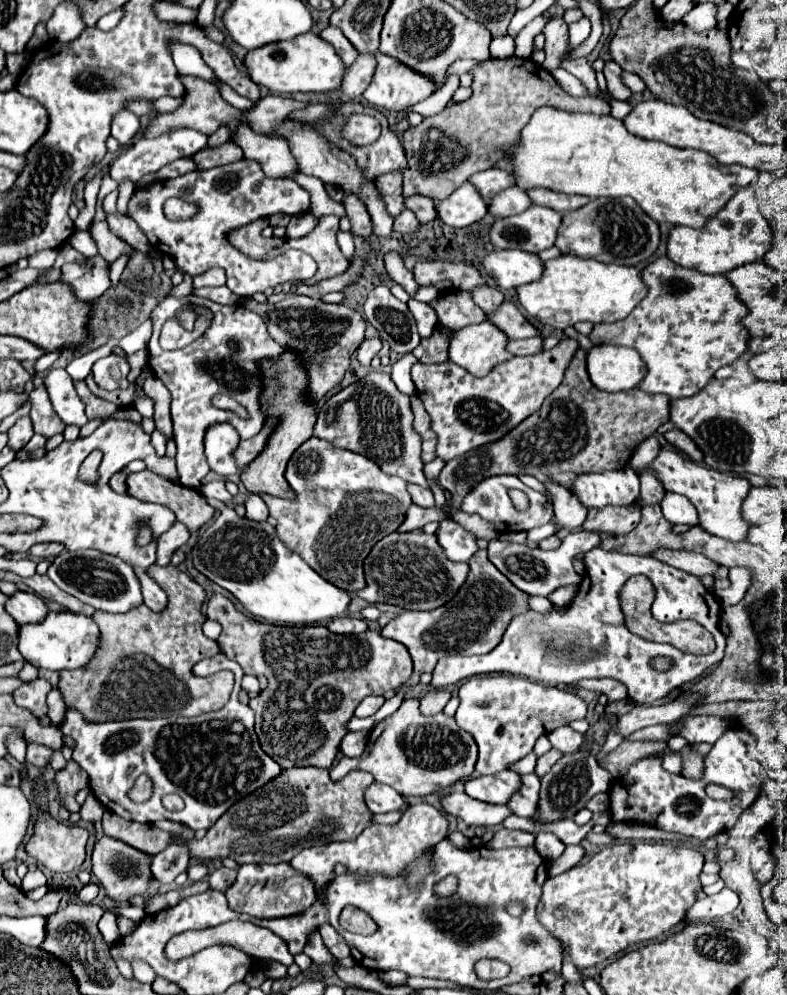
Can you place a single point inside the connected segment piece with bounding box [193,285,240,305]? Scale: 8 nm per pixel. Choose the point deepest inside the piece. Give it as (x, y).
(222, 295)

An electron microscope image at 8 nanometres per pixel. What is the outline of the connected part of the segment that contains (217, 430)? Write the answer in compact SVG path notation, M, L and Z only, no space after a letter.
M215 424L205 434L205 456L211 470L223 476L239 474L239 466L235 462L235 448L239 446L239 434L231 424Z

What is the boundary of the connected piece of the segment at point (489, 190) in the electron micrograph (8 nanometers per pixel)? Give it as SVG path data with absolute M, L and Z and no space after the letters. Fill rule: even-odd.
M489 168L483 172L477 172L471 182L479 188L479 192L483 194L483 198L489 202L495 194L503 192L505 188L515 186L515 176L511 172L505 172L501 168Z

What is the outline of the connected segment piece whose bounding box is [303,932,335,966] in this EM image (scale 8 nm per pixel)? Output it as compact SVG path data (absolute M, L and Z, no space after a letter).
M311 932L311 940L305 944L303 952L305 952L313 962L317 962L317 964L331 964L331 966L333 966L333 962L335 962L335 958L333 958L333 956L327 952L327 948L323 946L319 932Z

